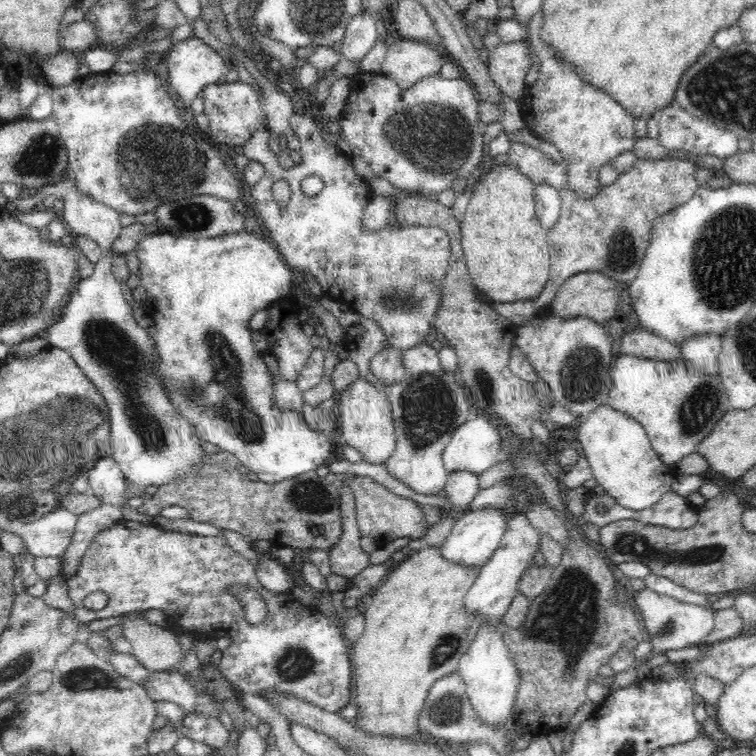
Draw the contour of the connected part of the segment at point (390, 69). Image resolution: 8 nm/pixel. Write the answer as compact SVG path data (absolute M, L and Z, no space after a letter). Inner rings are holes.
M396 38L387 48L382 74L408 89L423 77L439 74L446 59L421 41Z

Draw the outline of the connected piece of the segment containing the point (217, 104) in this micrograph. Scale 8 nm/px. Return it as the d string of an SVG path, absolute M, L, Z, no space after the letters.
M246 81L232 83L216 82L205 86L201 90L203 98L203 112L209 120L207 129L214 143L230 146L243 145L252 133L263 128L265 114L256 89Z

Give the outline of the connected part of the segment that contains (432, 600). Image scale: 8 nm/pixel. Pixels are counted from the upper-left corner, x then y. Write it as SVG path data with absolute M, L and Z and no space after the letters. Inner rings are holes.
M423 546L403 561L394 571L390 572L386 582L376 589L371 604L364 612L366 630L355 642L354 684L356 706L360 710L356 724L360 733L366 737L380 739L408 738L418 734L418 716L426 702L426 698L440 678L458 670L463 655L468 652L476 633L480 630L477 620L467 616L463 608L463 600L474 584L480 570L466 570L466 567L455 566L442 560L439 547Z

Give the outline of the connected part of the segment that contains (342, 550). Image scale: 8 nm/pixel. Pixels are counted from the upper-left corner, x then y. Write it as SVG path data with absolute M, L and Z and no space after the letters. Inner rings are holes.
M349 485L339 487L343 531L341 539L327 550L331 571L352 579L370 564L369 554L360 547L355 498Z

